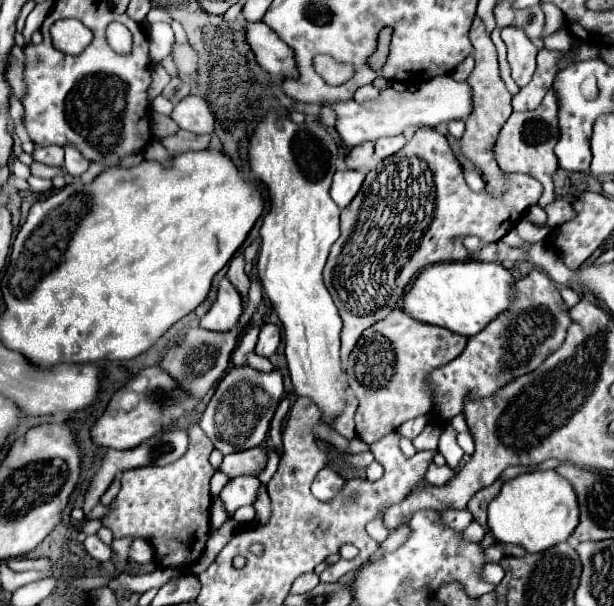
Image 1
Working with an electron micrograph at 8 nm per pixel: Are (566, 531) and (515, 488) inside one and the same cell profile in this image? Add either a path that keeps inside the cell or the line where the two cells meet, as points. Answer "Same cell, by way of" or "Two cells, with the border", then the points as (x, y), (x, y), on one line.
Same cell, by way of (536, 514)

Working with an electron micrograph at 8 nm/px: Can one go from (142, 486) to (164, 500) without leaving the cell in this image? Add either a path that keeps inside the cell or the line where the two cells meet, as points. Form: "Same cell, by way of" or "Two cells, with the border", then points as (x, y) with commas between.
Same cell, by way of (151, 497)

